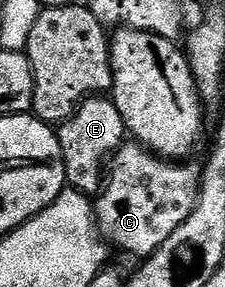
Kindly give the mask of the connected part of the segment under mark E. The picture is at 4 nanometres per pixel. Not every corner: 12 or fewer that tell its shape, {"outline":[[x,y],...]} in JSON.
{"outline":[[88,97],[57,134],[67,187],[98,196],[128,134],[114,98]]}

